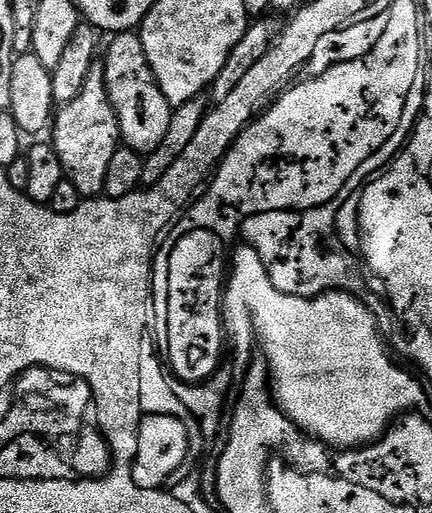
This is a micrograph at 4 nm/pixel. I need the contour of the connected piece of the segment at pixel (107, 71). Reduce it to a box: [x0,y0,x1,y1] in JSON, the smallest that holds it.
[102,31,174,154]

